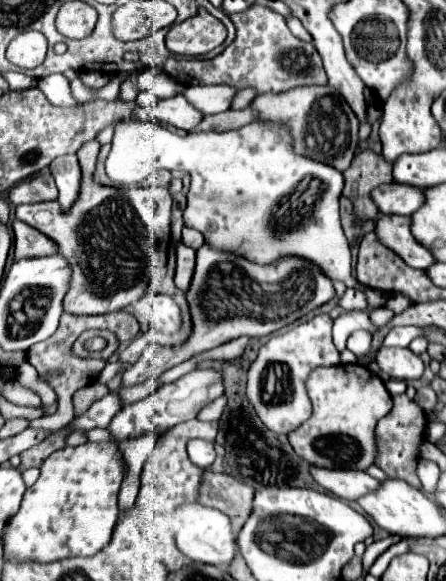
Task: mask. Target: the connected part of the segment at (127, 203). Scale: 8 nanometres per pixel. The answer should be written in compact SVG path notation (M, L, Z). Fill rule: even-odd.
M88 141L78 149L78 161L82 167L80 197L68 213L60 211L58 201L18 205L16 217L30 227L42 231L58 243L58 251L66 255L72 267L70 291L64 297L64 311L74 315L104 315L120 311L130 303L134 287L152 291L150 273L156 267L156 289L166 277L168 249L170 249L170 223L172 223L172 195L166 187L130 187L114 189L94 183L92 171L100 143ZM142 229L150 241L148 249L142 249Z

